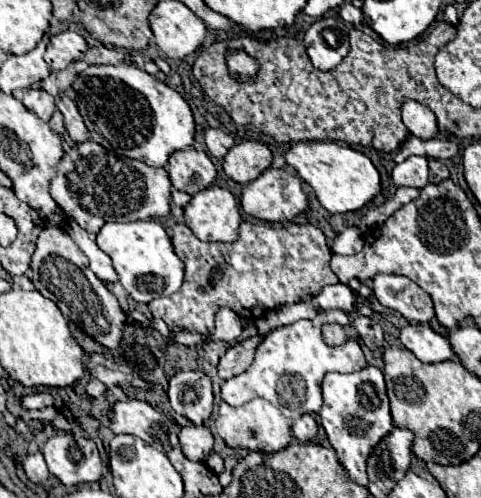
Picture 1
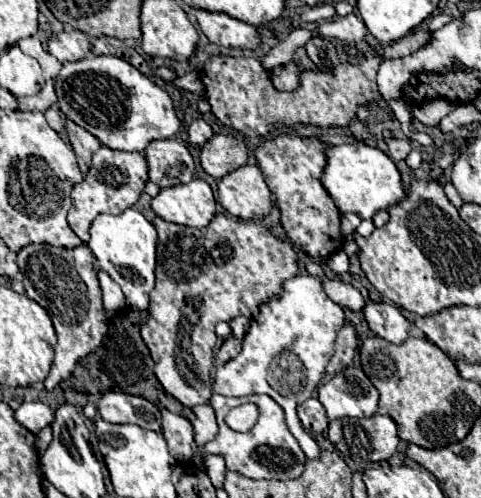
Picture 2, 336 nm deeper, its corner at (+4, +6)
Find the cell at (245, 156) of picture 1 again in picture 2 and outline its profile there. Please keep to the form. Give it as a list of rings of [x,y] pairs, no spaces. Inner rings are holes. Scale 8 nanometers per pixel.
[[[215,134],[211,140],[207,140],[201,146],[199,156],[203,170],[215,180],[221,180],[225,174],[245,166],[247,158],[245,144],[233,136],[223,134]]]

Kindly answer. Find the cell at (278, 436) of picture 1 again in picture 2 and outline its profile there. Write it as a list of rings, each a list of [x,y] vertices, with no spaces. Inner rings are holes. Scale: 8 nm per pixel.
[[[213,394],[211,408],[215,410],[215,416],[217,416],[219,434],[215,436],[215,440],[207,442],[205,446],[195,448],[193,462],[203,462],[209,454],[219,454],[219,456],[225,458],[227,470],[243,474],[243,476],[253,478],[253,480],[263,480],[263,478],[269,478],[269,480],[271,478],[275,478],[275,480],[293,480],[293,478],[303,474],[307,456],[299,448],[299,442],[295,440],[295,436],[289,432],[289,428],[285,424],[283,408],[271,396],[267,396],[267,394],[251,394],[251,396],[241,396],[241,398],[227,398],[227,396],[221,396],[221,394]],[[245,402],[253,402],[253,404],[259,406],[259,420],[253,426],[253,430],[249,430],[247,434],[233,432],[225,424],[225,416],[227,416],[227,412],[231,408],[235,408],[239,404],[245,404]]]

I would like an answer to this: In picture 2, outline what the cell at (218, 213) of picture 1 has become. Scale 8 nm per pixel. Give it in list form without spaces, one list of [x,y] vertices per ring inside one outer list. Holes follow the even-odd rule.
[[[193,178],[187,184],[161,188],[159,194],[155,198],[151,198],[151,208],[159,218],[163,218],[167,222],[193,226],[193,228],[205,228],[211,222],[211,218],[215,216],[215,196],[213,196],[211,188],[209,188],[209,184],[205,180]]]

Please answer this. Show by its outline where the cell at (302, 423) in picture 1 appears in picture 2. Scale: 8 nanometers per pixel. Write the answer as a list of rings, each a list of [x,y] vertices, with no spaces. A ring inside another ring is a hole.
[[[309,398],[303,404],[299,404],[297,414],[307,432],[319,434],[319,432],[327,430],[327,414],[317,398]]]

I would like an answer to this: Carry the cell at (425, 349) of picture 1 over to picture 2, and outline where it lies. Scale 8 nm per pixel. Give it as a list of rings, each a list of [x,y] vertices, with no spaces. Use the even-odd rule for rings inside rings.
[[[369,302],[363,308],[363,316],[369,324],[369,328],[393,342],[393,344],[401,344],[407,338],[407,332],[411,328],[411,322],[399,312],[399,308],[395,304],[385,304],[385,302]]]

